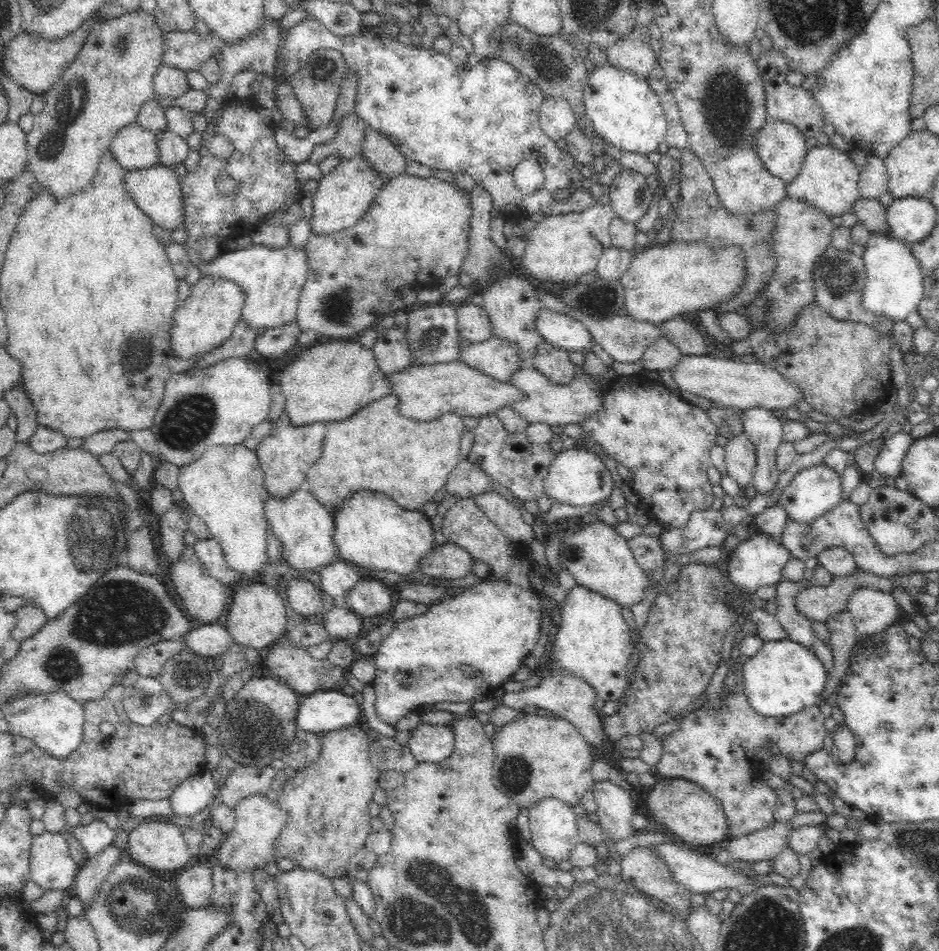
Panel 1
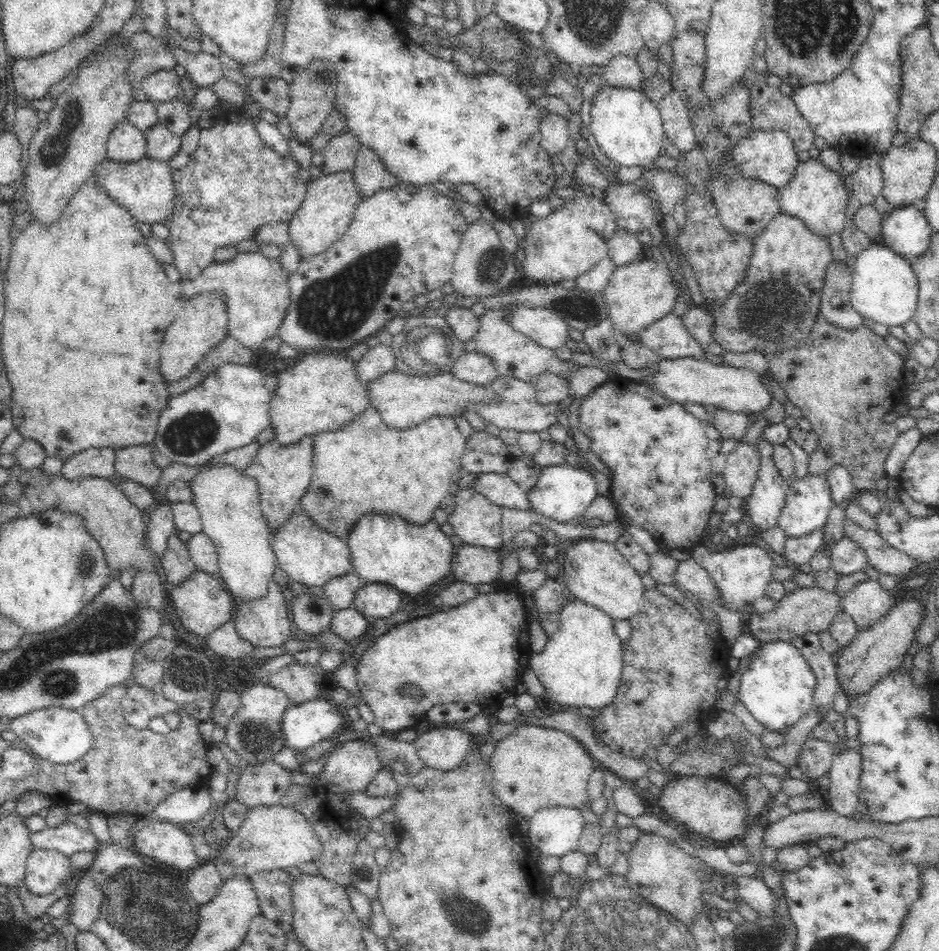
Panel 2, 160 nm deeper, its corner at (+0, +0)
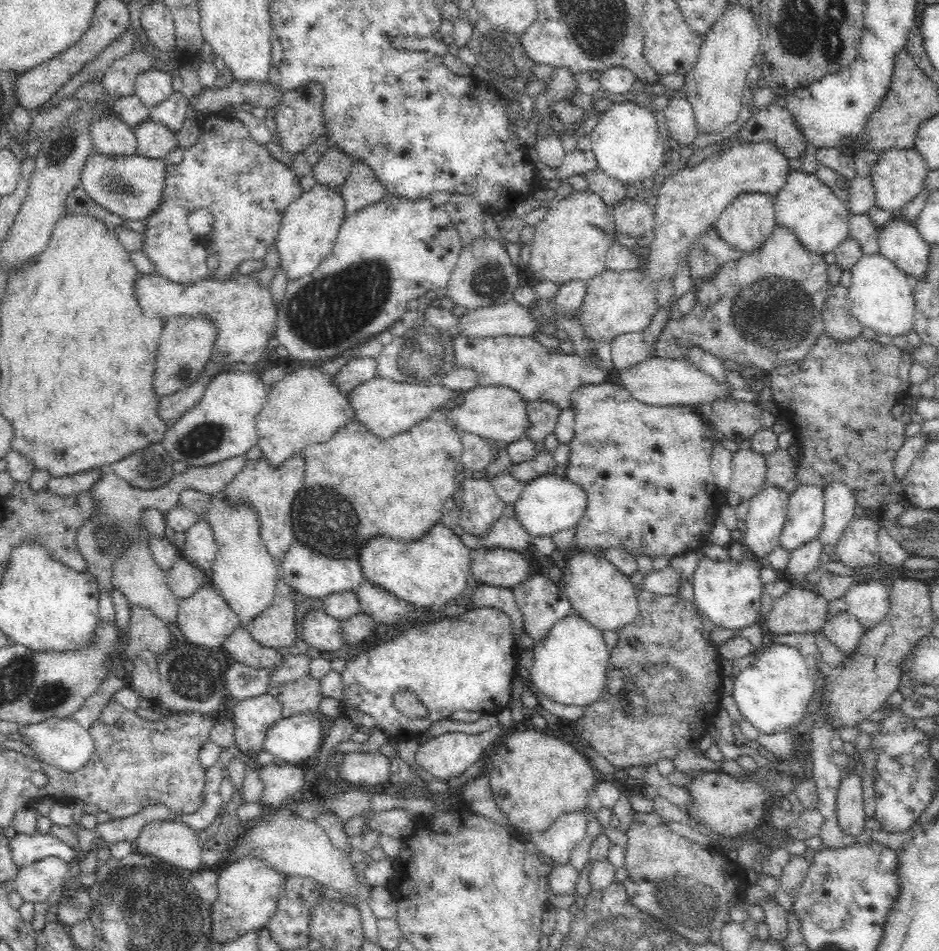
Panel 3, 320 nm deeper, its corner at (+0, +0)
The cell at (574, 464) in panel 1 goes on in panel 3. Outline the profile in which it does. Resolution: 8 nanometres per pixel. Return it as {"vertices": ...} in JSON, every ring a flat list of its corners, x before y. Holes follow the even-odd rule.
{"vertices":[[552,473,542,474,525,483,519,499,512,505,515,510,515,519,522,525,530,538,534,536,552,537,560,530,572,528,584,516,587,494,581,486,567,478]]}

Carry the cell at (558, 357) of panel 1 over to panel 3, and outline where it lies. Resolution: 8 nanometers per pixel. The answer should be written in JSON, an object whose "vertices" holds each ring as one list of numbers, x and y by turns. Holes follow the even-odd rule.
{"vertices":[[530,401,526,403,526,413,529,427,524,431,525,437,532,442,538,442,554,432,561,411,552,401]]}

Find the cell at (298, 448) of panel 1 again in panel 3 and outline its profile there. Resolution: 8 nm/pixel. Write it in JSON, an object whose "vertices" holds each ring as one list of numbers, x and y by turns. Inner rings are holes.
{"vertices":[[302,452,284,460,280,466,270,468,267,458,260,456,248,461,240,472,221,490,230,506,242,500,251,504,257,510,262,543,266,545,274,562,280,565,286,550,293,544,294,536,291,522,291,504,294,502,298,489,302,486,305,472,305,462]]}

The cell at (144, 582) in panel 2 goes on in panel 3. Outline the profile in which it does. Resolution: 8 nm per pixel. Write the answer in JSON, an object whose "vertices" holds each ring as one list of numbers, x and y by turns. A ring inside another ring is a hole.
{"vertices":[[130,605,128,641,125,656,133,661,142,650,160,656,170,646,170,629,155,612,143,606]]}

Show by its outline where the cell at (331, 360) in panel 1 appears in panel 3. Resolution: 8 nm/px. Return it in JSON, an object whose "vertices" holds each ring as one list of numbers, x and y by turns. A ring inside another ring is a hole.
{"vertices":[[319,364,287,373,268,388,268,402,256,415,255,423,259,438,256,445,267,458,270,468,280,466,284,460,300,454,310,444,326,442,356,416,348,403,347,394,332,384,334,377,322,373,318,367]]}

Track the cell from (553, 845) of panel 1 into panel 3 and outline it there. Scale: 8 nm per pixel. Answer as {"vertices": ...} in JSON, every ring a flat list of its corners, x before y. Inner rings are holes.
{"vertices":[[584,811,570,812,561,815,544,833,533,831,522,836,532,840,534,846,551,857,555,864,566,864,570,861,571,851,585,836,588,822]]}

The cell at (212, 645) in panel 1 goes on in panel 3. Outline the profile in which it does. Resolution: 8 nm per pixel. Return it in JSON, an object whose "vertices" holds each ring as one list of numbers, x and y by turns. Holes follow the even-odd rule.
{"vertices":[[238,626,222,642,223,650,232,654,238,662,254,668,275,668,284,664,286,651,268,648,254,640,242,626]]}

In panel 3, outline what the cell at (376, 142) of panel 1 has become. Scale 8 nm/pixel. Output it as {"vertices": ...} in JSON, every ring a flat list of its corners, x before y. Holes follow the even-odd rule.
{"vertices":[[358,160,352,165,349,177,339,187,339,194,344,199,344,216,348,218,366,206,380,202,387,192,365,160]]}

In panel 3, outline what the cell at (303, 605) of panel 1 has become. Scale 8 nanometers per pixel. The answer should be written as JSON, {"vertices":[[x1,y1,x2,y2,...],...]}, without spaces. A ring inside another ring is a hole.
{"vertices":[[322,607,309,610,303,618,302,626,303,639,318,650,335,651,345,643,340,621,326,614]]}

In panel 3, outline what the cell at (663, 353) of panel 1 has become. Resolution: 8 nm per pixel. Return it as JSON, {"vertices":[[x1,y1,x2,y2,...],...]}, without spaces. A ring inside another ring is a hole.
{"vertices":[[642,333,622,334,616,336,611,342,613,368,618,371,646,360,648,353]]}

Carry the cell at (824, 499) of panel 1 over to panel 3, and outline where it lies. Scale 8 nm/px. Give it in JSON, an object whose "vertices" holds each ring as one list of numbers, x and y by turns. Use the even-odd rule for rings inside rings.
{"vertices":[[802,484,789,494,786,522,779,536,779,545,786,551,794,551,818,539,823,525,823,490]]}

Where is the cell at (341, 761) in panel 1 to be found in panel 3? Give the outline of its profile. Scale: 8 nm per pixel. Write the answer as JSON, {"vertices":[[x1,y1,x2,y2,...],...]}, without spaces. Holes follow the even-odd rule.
{"vertices":[[352,752,344,754,343,762,334,771,335,777,342,782,363,786,388,785,391,776,391,760,381,753]]}

